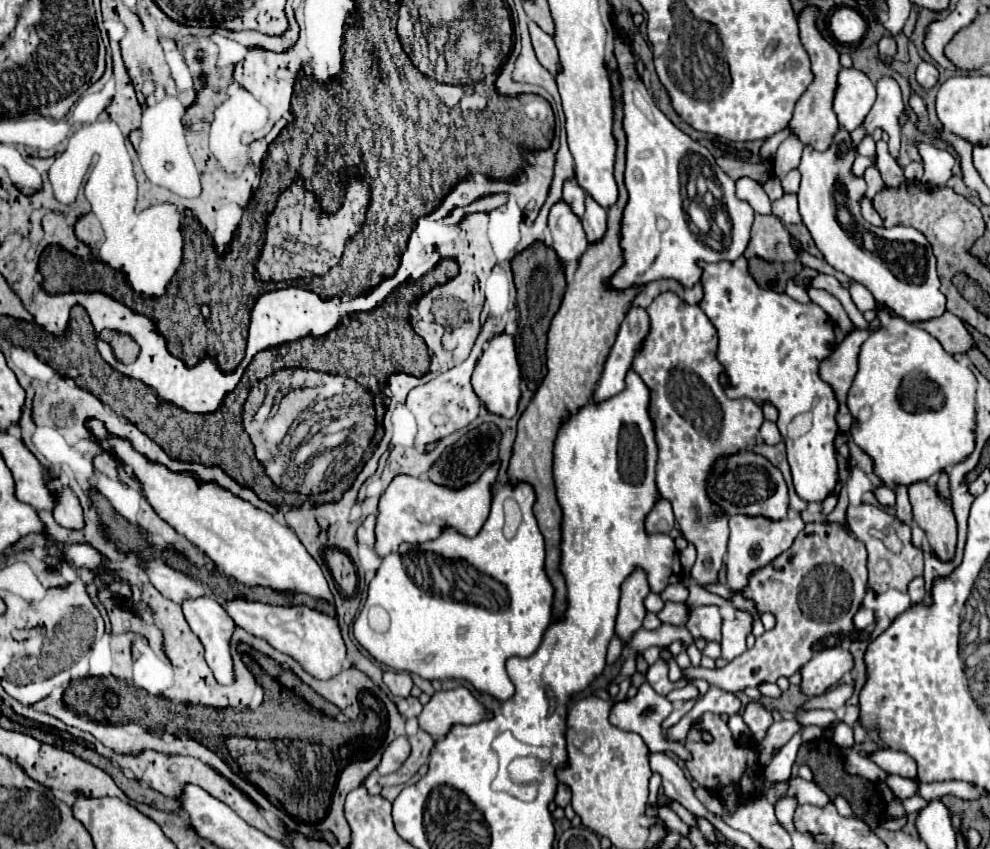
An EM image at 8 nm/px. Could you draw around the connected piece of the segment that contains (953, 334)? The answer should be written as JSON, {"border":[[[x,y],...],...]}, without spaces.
{"border":[[[944,312],[940,318],[930,318],[928,322],[914,322],[914,326],[932,334],[950,354],[964,354],[970,346],[974,346],[962,320],[952,312]]]}

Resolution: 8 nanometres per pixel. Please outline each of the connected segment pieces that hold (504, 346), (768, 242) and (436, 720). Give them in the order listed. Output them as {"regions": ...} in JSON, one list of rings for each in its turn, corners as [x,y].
{"regions":[[[[506,330],[492,336],[492,340],[486,344],[486,350],[482,352],[480,360],[476,362],[474,374],[472,374],[472,386],[482,404],[504,418],[512,418],[518,410],[518,400],[520,400],[520,366],[516,358],[516,346],[514,346],[514,336],[508,334]]],[[[754,216],[752,240],[746,248],[746,256],[762,256],[774,262],[794,262],[798,258],[792,238],[776,216]]],[[[458,686],[454,690],[434,692],[430,702],[418,714],[418,724],[434,740],[440,740],[452,724],[476,724],[484,718],[490,718],[490,712],[482,708],[468,688]]]]}

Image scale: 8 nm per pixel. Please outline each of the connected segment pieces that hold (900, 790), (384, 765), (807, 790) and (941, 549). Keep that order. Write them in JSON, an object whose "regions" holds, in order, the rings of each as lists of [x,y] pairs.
{"regions":[[[[890,774],[886,778],[886,784],[892,788],[892,792],[900,798],[908,798],[908,796],[914,796],[916,794],[916,788],[914,788],[914,782],[910,782],[908,778],[902,778],[902,776],[894,776]]],[[[406,736],[396,738],[394,742],[390,742],[382,750],[382,758],[380,758],[380,762],[378,762],[378,766],[376,766],[374,772],[378,772],[378,774],[390,774],[390,772],[398,770],[400,764],[408,758],[408,754],[410,754],[410,744],[408,744]]],[[[790,776],[786,780],[786,794],[784,798],[794,798],[798,804],[812,804],[812,806],[826,806],[830,798],[814,780],[804,780],[800,776]]],[[[914,482],[912,486],[908,486],[908,494],[910,494],[914,522],[928,534],[928,542],[936,552],[936,556],[940,560],[950,560],[956,548],[956,518],[952,518],[952,506],[940,496],[936,484],[930,482]]]]}

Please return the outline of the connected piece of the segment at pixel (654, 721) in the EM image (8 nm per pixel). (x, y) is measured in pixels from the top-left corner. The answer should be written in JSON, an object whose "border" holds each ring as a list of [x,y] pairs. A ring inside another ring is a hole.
{"border":[[[644,682],[644,684],[638,688],[638,692],[636,692],[634,698],[624,698],[624,700],[620,700],[620,702],[614,702],[608,718],[610,718],[610,722],[612,722],[614,726],[618,726],[618,728],[622,728],[622,730],[630,730],[630,732],[640,734],[642,740],[646,742],[646,746],[648,746],[652,752],[672,750],[672,752],[676,752],[682,760],[688,760],[688,758],[690,758],[690,752],[684,748],[684,744],[668,742],[668,738],[664,738],[664,732],[662,732],[662,728],[660,728],[662,720],[664,720],[670,712],[672,712],[672,704],[670,704],[664,696],[656,694],[654,688],[652,688],[648,682]],[[648,710],[652,710],[652,714],[648,714]]]}

